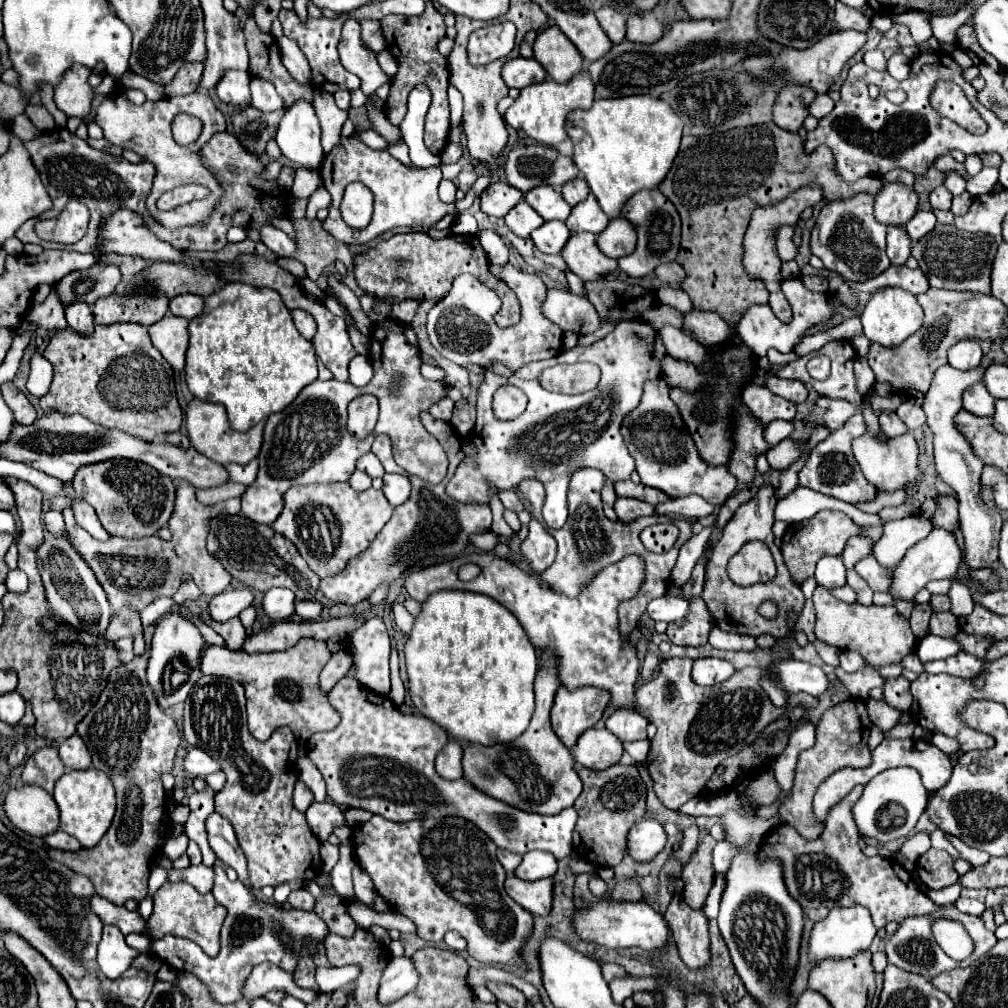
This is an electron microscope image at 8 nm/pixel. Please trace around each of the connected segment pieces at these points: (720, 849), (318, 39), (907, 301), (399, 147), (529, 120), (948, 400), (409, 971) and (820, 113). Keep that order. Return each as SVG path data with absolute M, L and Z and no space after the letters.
M723 840L717 842L717 846L713 848L713 870L715 874L723 874L729 868L729 856L733 854L733 848Z
M281 10L279 12L279 22L283 26L283 34L287 38L295 40L299 44L299 48L303 50L305 58L309 60L309 66L311 66L311 86L315 90L325 92L325 88L329 88L329 92L333 92L333 90L349 90L351 92L351 90L359 88L357 76L347 72L343 68L343 64L339 62L339 56L337 56L337 42L339 42L339 36L341 36L343 20L345 20L343 14L337 20L329 20L329 18L299 20L295 10Z
M883 288L871 296L871 300L865 304L861 312L861 324L863 332L871 342L877 342L887 348L895 348L901 344L907 336L917 332L923 324L923 310L917 304L915 296L911 292L905 292L901 288Z
M405 143L389 146L389 148L387 148L387 151L404 165L412 166L408 155L408 147Z
M581 70L575 74L569 82L557 84L555 80L547 78L539 84L531 84L525 90L521 90L519 98L513 102L513 106L505 112L505 122L513 126L515 130L523 130L527 136L531 136L535 142L545 146L559 146L563 140L567 140L565 134L565 116L573 108L589 108L593 104L595 96L595 84L587 70Z
M981 364L977 370L969 370L969 372L961 372L947 366L941 366L933 378L931 390L925 396L925 416L927 416L927 426L933 432L933 446L935 446L935 466L939 476L957 492L957 500L959 500L959 520L961 520L961 532L965 536L965 558L967 558L967 566L969 568L983 568L985 564L993 564L997 562L997 540L999 540L999 532L1001 532L1001 514L989 506L983 504L981 500L981 470L983 470L983 460L979 456L975 456L971 444L965 440L965 436L961 436L961 432L957 430L955 424L955 414L963 408L961 404L961 396L967 388L971 388L973 384L979 384L983 380L983 372L985 366Z
M391 958L381 978L379 988L381 1004L395 1002L397 998L413 992L413 988L417 988L417 980L419 976L417 970L413 968L411 958Z
M819 94L815 100L813 100L813 104L809 106L809 112L815 116L815 118L823 118L823 116L827 116L831 110L833 110L833 106L835 106L835 102L829 98L829 94Z

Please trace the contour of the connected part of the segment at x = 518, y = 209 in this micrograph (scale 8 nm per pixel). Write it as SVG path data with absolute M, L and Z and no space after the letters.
M521 200L507 216L505 216L505 224L521 238L527 238L535 228L539 228L545 220L541 220L541 216L525 202Z

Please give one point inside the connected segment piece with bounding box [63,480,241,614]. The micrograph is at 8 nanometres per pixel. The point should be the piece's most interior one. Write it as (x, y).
(133, 573)

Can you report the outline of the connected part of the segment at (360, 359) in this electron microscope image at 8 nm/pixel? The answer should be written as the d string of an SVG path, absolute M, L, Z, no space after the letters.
M355 356L349 364L349 382L353 386L365 386L373 378L373 366L367 356Z

